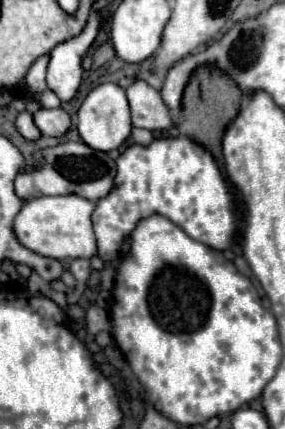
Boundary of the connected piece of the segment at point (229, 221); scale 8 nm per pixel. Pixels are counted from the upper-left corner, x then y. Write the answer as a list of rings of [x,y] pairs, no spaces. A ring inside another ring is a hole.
[[[187,137],[155,139],[149,147],[131,145],[117,159],[117,179],[109,197],[97,201],[93,231],[101,259],[115,259],[123,239],[135,225],[153,213],[161,213],[179,225],[191,239],[225,251],[237,223],[237,199],[227,187],[213,155]]]

